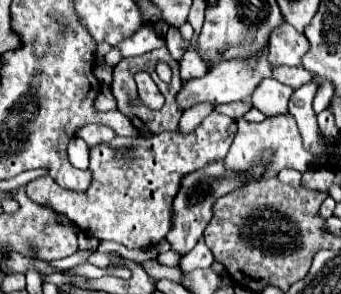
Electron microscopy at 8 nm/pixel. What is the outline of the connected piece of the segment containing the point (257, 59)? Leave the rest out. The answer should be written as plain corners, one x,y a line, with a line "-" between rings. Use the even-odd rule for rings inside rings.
267,46
253,58
249,60
225,60
225,62
219,62
217,66
213,66
203,78
197,78
197,80
189,80
189,82
183,82
183,88
181,92
177,94
177,102
181,106
181,110
187,110
199,102
213,102
213,104
223,104
223,102
235,102
235,100
247,100
251,98
253,90
257,88
257,84
263,80
263,78
275,78
283,84
289,84
293,88
299,88
303,86
305,82
309,82
312,76
309,76
309,72
301,66
295,66
295,68
289,68
289,66
273,66
269,60
267,60

